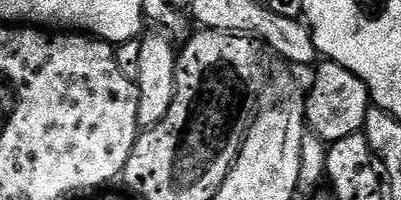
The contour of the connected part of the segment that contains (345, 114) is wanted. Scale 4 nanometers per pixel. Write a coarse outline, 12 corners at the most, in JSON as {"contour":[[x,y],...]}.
{"contour":[[327,59],[304,103],[324,143],[361,132],[366,83]]}

